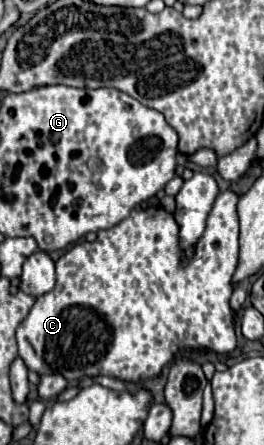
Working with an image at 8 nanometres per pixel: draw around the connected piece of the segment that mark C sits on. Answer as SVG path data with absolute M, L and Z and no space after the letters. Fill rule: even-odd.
M232 190L220 192L212 212L208 214L206 230L196 244L196 252L190 260L190 264L182 266L180 262L180 248L178 248L178 226L174 224L174 218L170 212L166 212L162 206L148 206L148 208L134 208L120 224L108 230L100 230L98 238L94 242L82 242L72 246L66 254L60 256L56 262L56 286L54 290L42 294L36 298L36 304L32 306L26 320L16 330L18 340L18 356L26 362L26 366L38 374L62 374L68 382L82 380L86 376L98 376L106 374L112 378L118 378L122 382L144 382L148 378L154 378L162 372L162 368L174 360L180 352L218 352L218 354L230 354L236 348L236 334L234 334L234 322L232 322L232 310L230 310L230 296L232 296L232 274L238 266L238 232L240 232L240 220L236 214L236 204L240 196Z

